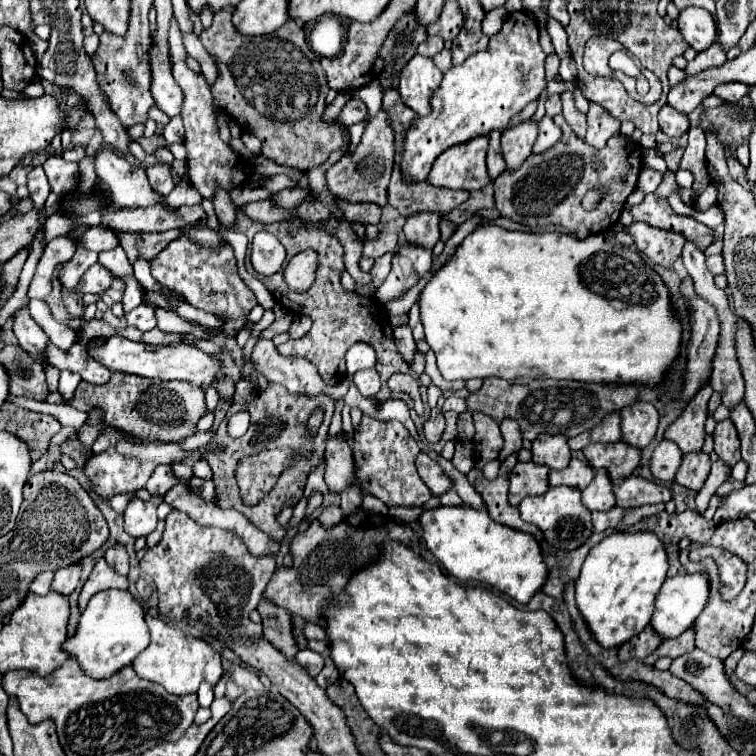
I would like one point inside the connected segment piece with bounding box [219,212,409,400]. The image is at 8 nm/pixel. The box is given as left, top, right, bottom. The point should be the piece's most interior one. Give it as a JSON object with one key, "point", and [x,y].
{"point":[339,319]}

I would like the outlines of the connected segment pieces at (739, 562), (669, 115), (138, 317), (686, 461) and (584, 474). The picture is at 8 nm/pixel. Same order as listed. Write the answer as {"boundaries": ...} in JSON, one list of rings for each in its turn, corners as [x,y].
{"boundaries":[[[[699,546],[697,550],[691,550],[689,552],[689,558],[691,560],[701,560],[705,556],[713,556],[721,568],[721,582],[723,582],[723,588],[721,588],[721,596],[725,600],[731,600],[735,598],[743,586],[745,586],[745,580],[747,580],[747,562],[735,554],[731,554],[729,550],[725,548],[719,548],[719,546]]],[[[665,104],[659,112],[659,126],[667,136],[681,136],[689,128],[689,120],[685,114],[681,114]]],[[[141,304],[137,306],[135,310],[127,312],[125,314],[125,320],[129,326],[135,326],[139,330],[153,330],[157,326],[157,320],[155,320],[155,314],[153,314],[153,308],[147,306],[147,304]]],[[[703,450],[691,452],[691,454],[683,456],[683,464],[681,464],[675,480],[679,484],[691,488],[691,490],[699,490],[705,484],[707,476],[709,476],[709,470],[711,470],[709,456]]],[[[573,458],[567,468],[549,472],[549,484],[551,486],[565,484],[565,486],[575,486],[579,490],[585,490],[591,484],[593,474],[595,474],[595,470],[589,466],[589,462]]]]}

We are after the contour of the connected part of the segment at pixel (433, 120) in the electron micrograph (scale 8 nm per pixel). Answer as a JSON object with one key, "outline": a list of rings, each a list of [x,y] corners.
{"outline":[[[515,12],[511,14],[503,28],[491,36],[487,50],[475,52],[469,56],[461,66],[451,66],[443,74],[441,88],[437,88],[437,96],[433,96],[433,112],[427,118],[417,118],[415,124],[411,124],[407,132],[407,142],[405,142],[405,152],[401,160],[401,168],[405,178],[419,182],[425,180],[435,158],[445,152],[449,146],[467,142],[475,136],[487,134],[491,130],[503,130],[509,126],[511,118],[517,116],[531,100],[539,98],[543,90],[547,88],[547,78],[545,78],[545,58],[547,54],[543,52],[539,44],[539,28],[537,22],[527,14],[527,12]]]}

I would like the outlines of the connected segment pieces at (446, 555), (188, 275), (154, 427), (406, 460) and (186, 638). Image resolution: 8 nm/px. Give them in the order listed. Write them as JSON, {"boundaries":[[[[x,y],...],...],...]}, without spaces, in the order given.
{"boundaries":[[[[439,506],[425,510],[419,516],[419,524],[429,552],[461,582],[475,580],[489,584],[519,602],[527,602],[545,582],[547,566],[543,564],[537,540],[531,534],[493,522],[487,512],[469,506]]],[[[181,236],[173,240],[155,260],[151,260],[151,274],[167,288],[173,288],[173,292],[177,292],[191,306],[223,318],[219,332],[227,338],[235,338],[235,334],[247,322],[247,314],[257,304],[255,294],[245,286],[237,272],[237,262],[229,244],[213,250]]],[[[111,372],[111,380],[101,386],[81,382],[71,406],[83,412],[93,406],[105,408],[105,420],[109,420],[109,424],[133,434],[141,442],[183,442],[197,432],[197,422],[207,414],[203,390],[199,386],[179,380],[165,382],[161,378],[131,376],[125,372]]],[[[363,416],[361,424],[355,428],[353,434],[353,456],[357,466],[357,482],[347,490],[341,492],[340,507],[347,516],[357,508],[362,507],[362,498],[366,494],[373,494],[383,500],[389,508],[405,506],[405,508],[421,508],[429,498],[433,498],[427,484],[421,480],[415,468],[415,456],[419,454],[419,446],[409,430],[397,422],[379,422],[373,418]]],[[[149,614],[145,616],[145,622],[149,626],[151,634],[151,644],[133,660],[135,672],[151,682],[161,684],[165,690],[177,696],[187,696],[195,694],[201,682],[207,682],[215,686],[221,676],[223,676],[223,664],[221,664],[221,654],[205,640],[197,636],[185,634],[181,628],[173,624],[165,624],[161,618],[151,618]]]]}

